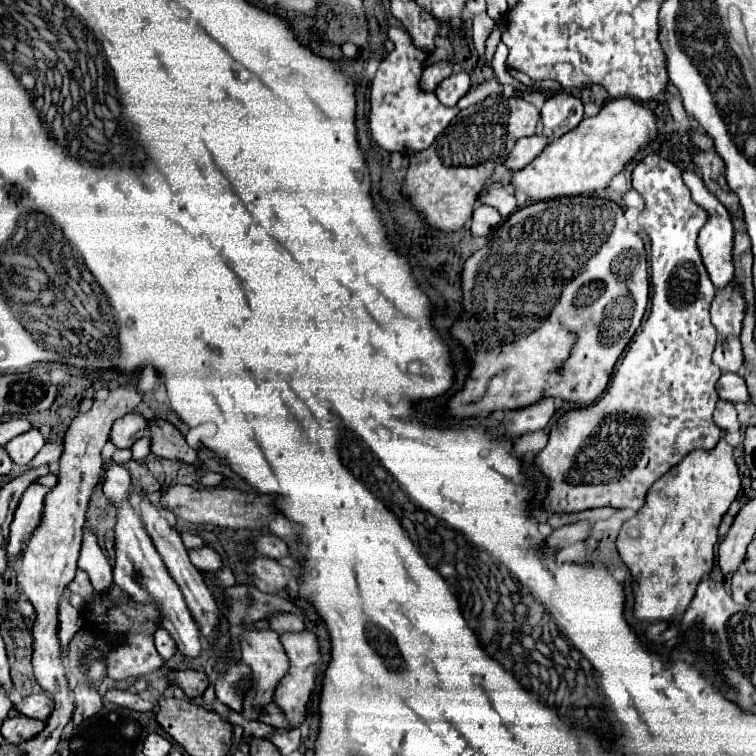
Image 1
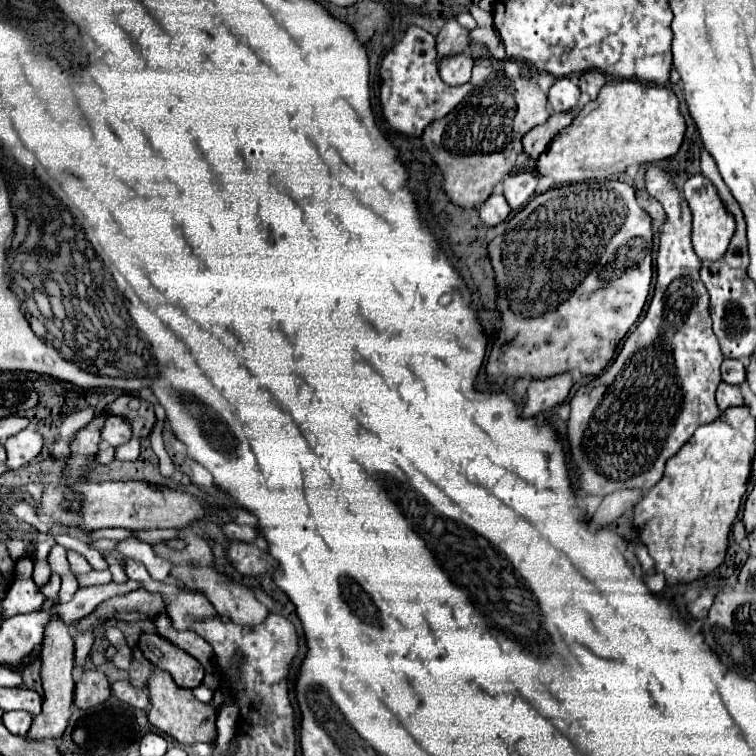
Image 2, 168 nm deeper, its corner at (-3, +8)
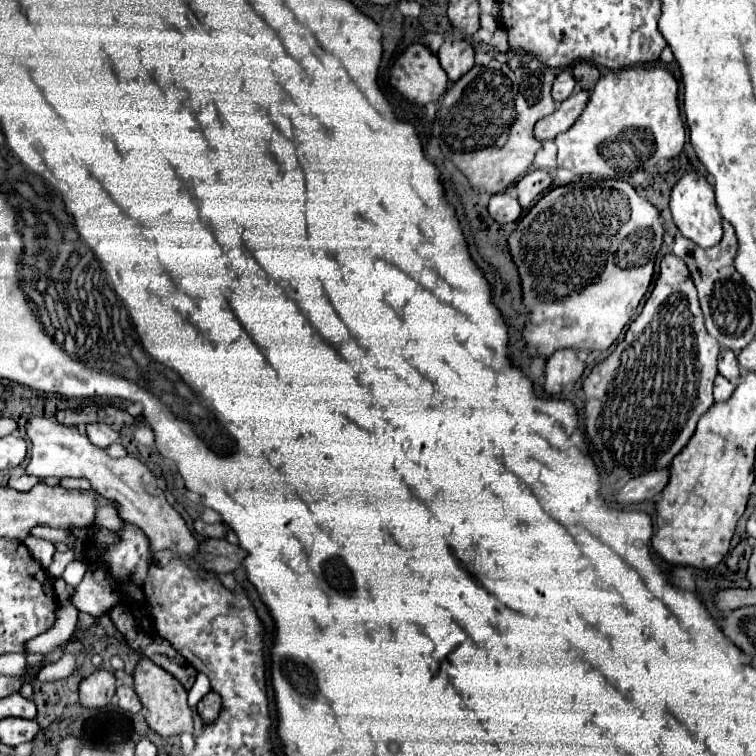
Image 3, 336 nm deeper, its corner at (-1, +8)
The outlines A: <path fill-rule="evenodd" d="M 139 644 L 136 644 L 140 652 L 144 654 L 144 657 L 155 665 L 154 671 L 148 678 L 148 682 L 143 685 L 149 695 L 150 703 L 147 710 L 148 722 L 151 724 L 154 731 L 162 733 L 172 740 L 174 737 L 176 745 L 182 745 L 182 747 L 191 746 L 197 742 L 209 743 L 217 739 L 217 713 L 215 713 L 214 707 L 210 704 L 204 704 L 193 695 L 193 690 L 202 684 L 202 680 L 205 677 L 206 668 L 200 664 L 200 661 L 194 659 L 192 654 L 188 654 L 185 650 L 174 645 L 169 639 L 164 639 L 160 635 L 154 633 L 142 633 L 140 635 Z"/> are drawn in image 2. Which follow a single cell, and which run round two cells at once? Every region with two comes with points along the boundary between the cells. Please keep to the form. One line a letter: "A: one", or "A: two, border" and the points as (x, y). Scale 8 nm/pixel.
A: two, border (155, 668), (162, 668), (180, 686), (192, 690)

